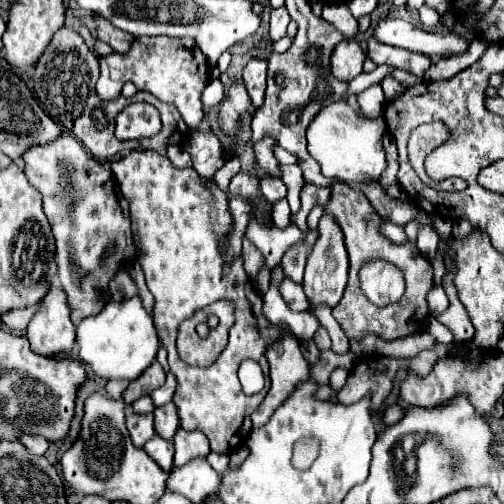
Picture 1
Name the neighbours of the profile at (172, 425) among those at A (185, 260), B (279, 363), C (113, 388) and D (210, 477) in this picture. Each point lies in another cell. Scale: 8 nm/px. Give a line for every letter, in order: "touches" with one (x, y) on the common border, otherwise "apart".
A: touches (177, 412)
B: apart
C: apart
D: apart

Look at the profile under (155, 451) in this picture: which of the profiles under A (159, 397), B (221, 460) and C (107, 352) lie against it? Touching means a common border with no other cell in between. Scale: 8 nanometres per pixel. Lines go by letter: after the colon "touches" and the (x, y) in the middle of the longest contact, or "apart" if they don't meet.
A: apart
B: apart
C: apart

